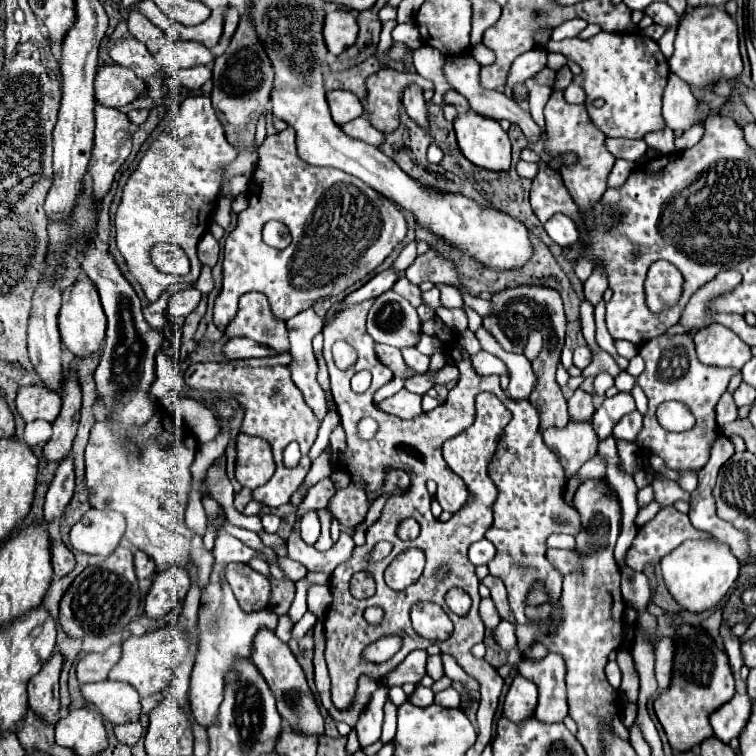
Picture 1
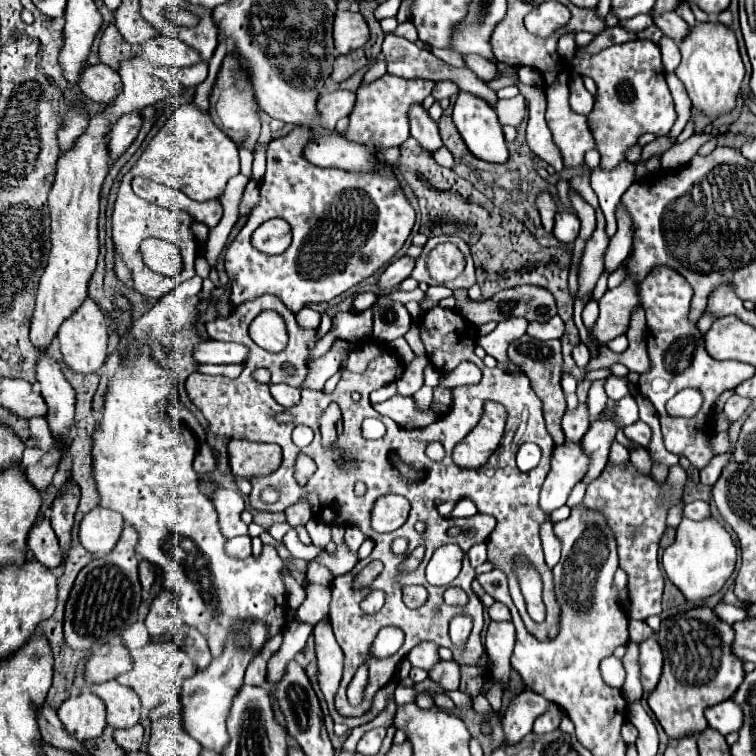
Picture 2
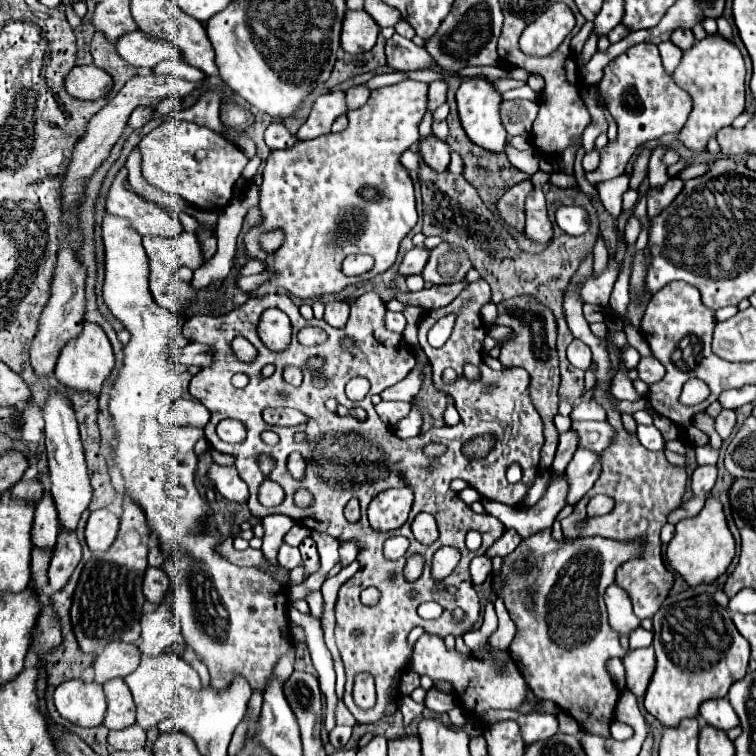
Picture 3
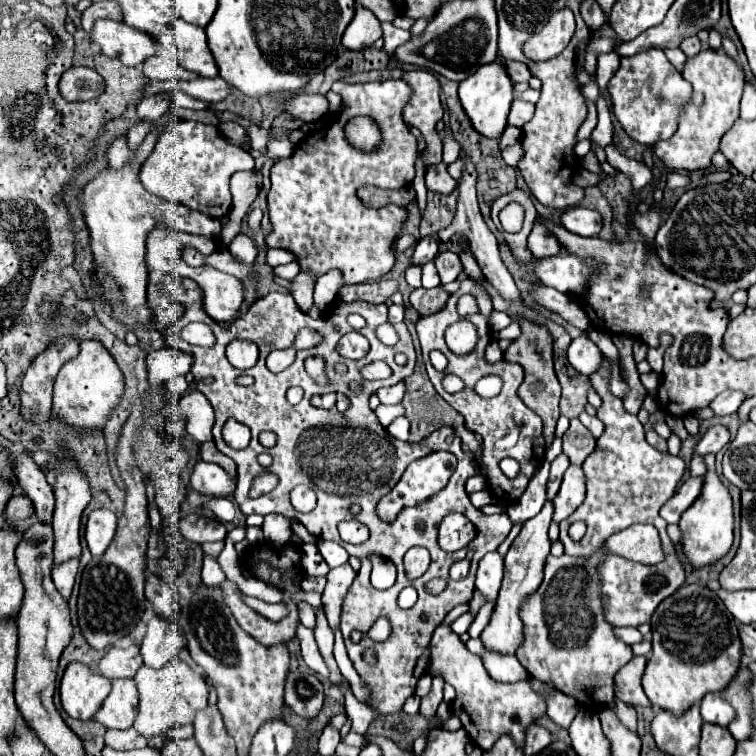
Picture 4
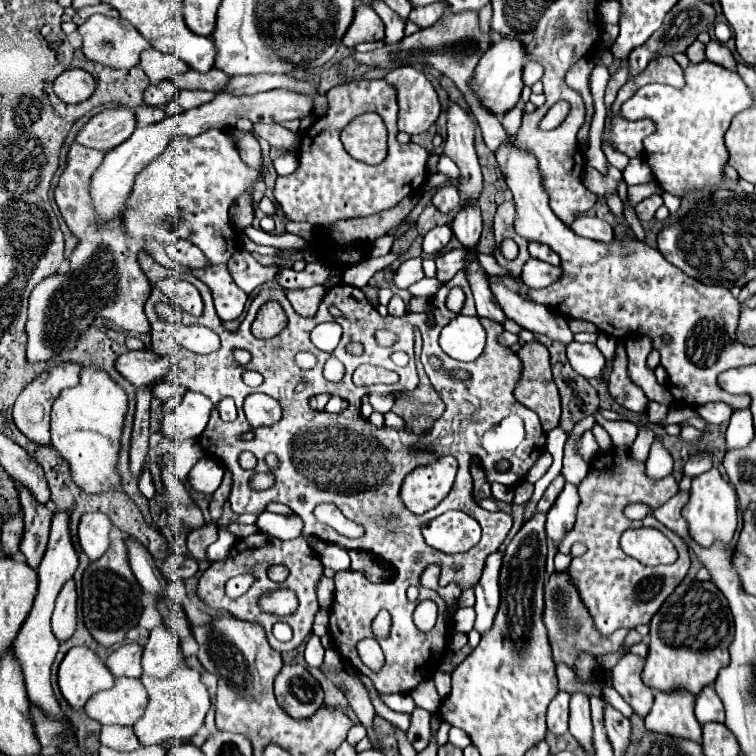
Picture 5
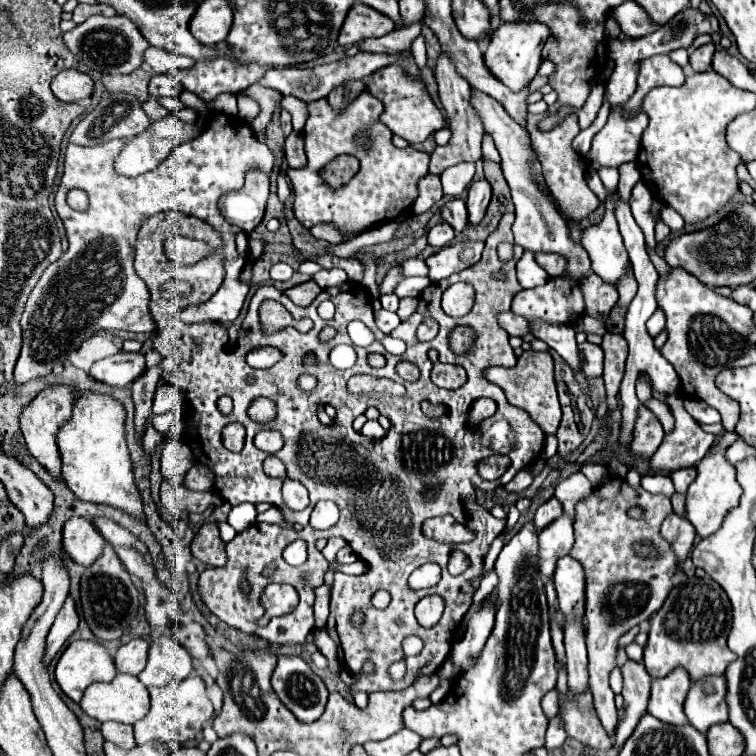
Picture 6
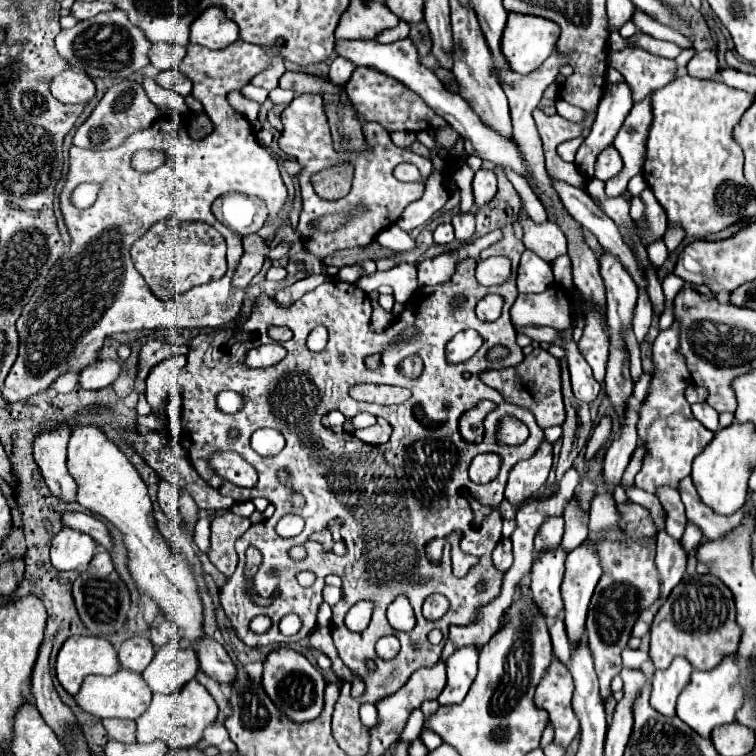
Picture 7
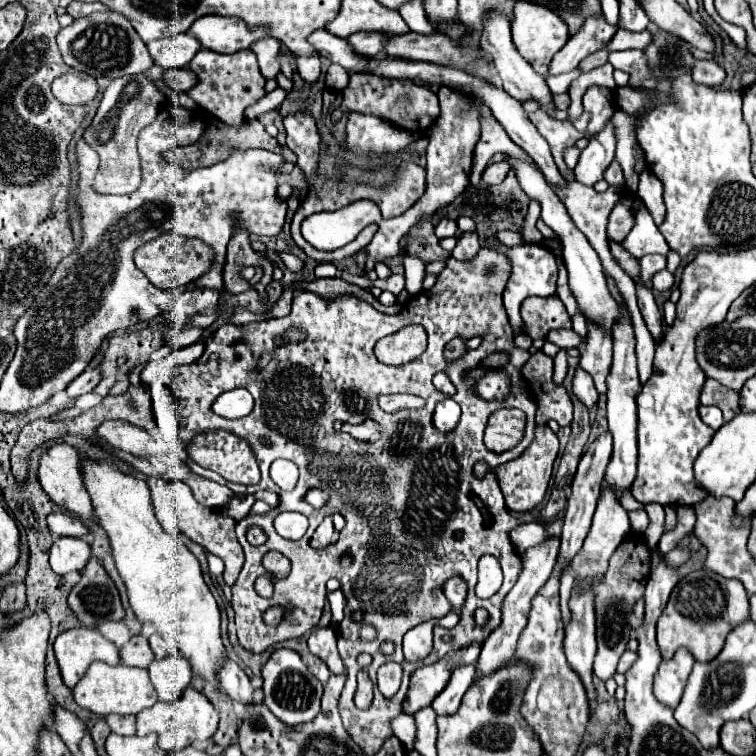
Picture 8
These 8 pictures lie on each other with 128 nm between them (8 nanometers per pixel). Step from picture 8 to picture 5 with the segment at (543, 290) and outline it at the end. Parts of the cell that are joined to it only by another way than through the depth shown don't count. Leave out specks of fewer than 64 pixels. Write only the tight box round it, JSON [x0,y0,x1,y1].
[522,258,560,288]

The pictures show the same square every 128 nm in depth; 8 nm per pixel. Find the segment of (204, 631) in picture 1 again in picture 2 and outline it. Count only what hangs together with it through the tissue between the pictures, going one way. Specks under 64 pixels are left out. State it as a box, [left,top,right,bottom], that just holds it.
[182,536,268,754]

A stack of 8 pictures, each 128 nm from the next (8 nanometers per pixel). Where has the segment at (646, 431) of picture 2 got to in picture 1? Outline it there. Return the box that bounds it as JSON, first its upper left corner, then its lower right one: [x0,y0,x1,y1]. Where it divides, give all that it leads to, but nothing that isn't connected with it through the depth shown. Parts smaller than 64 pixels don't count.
[614,410,642,440]

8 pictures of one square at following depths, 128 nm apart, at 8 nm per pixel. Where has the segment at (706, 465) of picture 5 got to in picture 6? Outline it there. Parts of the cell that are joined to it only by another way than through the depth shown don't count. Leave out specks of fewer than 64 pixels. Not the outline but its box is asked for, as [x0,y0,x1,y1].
[672,468,696,496]

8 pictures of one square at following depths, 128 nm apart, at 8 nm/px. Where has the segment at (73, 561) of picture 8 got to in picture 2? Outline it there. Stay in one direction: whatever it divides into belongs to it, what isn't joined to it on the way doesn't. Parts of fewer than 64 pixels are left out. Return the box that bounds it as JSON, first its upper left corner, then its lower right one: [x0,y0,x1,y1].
[78,506,124,554]

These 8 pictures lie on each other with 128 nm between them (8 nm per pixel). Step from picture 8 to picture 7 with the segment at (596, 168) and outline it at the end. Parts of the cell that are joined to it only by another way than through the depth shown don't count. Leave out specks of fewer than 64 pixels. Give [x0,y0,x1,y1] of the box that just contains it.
[576,84,632,176]

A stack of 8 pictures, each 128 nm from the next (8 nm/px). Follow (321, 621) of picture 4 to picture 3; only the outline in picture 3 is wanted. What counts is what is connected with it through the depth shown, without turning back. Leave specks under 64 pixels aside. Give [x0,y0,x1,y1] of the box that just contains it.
[308,592,324,620]

